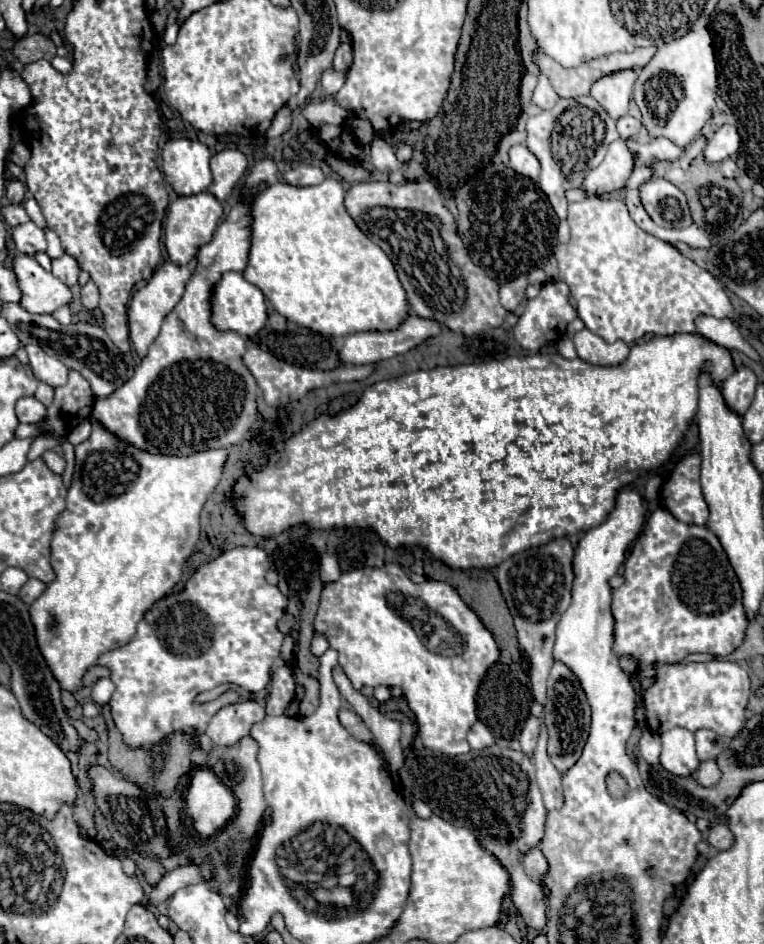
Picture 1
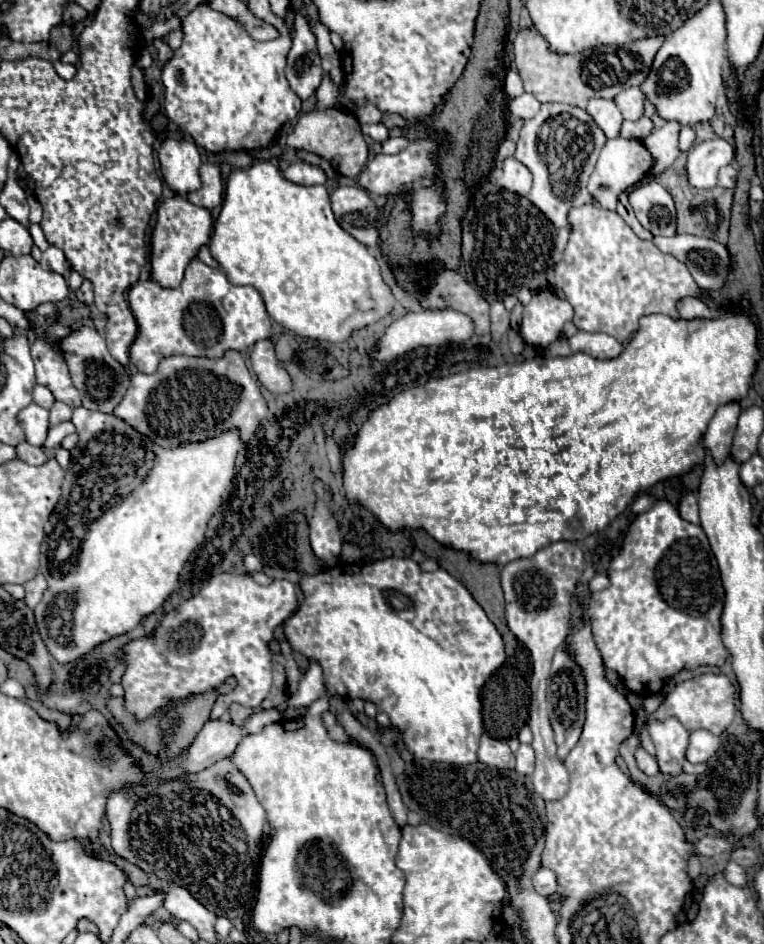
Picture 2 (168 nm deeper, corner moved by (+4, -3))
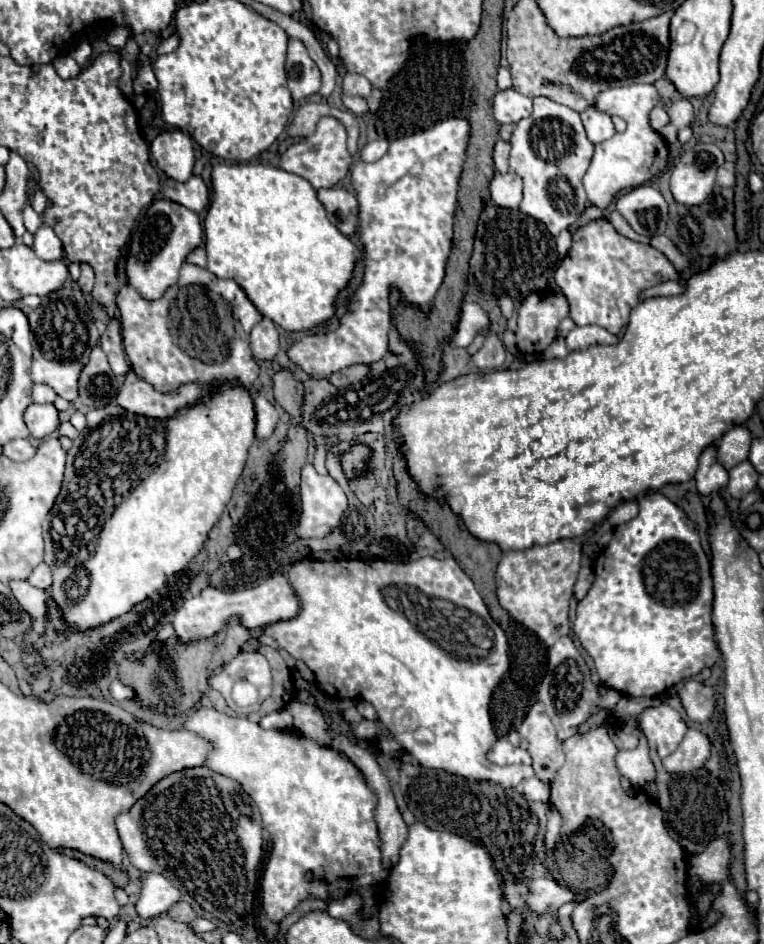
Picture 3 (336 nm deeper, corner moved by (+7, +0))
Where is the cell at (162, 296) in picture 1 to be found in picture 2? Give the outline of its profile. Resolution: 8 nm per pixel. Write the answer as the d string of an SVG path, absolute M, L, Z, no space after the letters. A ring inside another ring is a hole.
M193 259L177 289L163 289L155 281L139 281L129 289L129 307L137 321L131 363L141 373L155 373L163 357L191 355L221 359L229 349L247 351L259 339L271 335L271 317L255 287L231 285L221 269Z

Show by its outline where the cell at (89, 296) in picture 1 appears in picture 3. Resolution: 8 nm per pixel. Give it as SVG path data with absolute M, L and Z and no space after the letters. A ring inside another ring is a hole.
M82 264L82 274L78 278L78 286L80 290L84 290L84 294L90 294L92 292L92 286L94 286L94 272L88 264Z

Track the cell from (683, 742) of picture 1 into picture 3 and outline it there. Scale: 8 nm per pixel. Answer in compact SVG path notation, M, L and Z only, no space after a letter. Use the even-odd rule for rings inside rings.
M666 702L646 708L638 718L638 726L644 732L648 746L656 748L660 758L672 754L688 730L688 724L682 720L682 716Z

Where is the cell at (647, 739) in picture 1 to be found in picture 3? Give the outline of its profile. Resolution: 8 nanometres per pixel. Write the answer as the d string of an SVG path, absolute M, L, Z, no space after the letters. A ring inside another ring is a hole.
M640 734L640 742L634 750L616 754L616 766L618 766L620 774L632 782L632 786L642 788L646 782L654 780L656 772L654 772L652 760L648 756L648 744L646 744L644 734Z

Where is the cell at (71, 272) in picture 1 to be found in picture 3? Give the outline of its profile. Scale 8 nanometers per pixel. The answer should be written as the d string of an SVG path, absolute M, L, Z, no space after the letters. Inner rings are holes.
M46 224L34 234L34 246L32 246L32 250L36 252L38 258L48 260L48 262L54 262L54 260L64 258L60 238L58 238L58 236L54 234L54 230L52 230L50 226L46 226Z

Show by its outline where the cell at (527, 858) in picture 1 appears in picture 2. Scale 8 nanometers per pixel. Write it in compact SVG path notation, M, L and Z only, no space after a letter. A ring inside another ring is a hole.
M541 867L535 875L533 875L533 887L539 895L553 895L555 889L557 889L557 879L555 879L555 873L551 869L545 869Z

